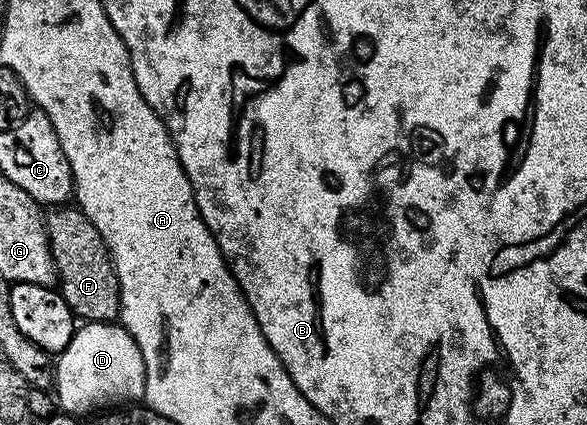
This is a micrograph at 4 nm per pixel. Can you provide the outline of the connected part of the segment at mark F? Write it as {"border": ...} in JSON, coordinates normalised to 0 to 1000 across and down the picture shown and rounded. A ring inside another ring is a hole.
{"border":[[[101,482],[78,499],[77,544],[82,548],[90,621],[97,633],[102,689],[126,744],[143,758],[198,758],[206,732],[206,673],[167,534],[136,489]]]}

